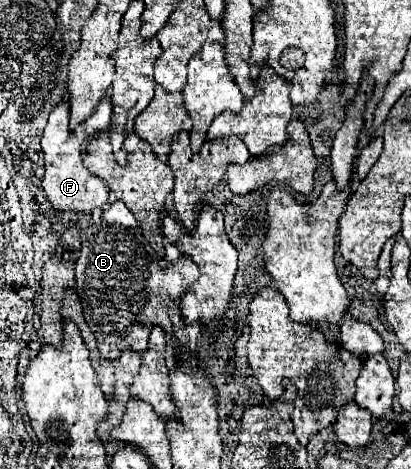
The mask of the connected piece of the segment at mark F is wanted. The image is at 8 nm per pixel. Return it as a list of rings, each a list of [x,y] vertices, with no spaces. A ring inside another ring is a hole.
[[[105,96],[99,102],[99,108],[95,108],[95,112],[91,114],[91,118],[87,118],[75,132],[71,132],[67,128],[69,124],[69,108],[67,104],[59,102],[49,116],[47,128],[43,130],[43,138],[41,138],[41,148],[45,154],[45,176],[43,176],[43,192],[47,196],[47,200],[51,202],[51,206],[55,210],[63,210],[63,212],[85,212],[91,214],[93,210],[105,210],[107,208],[107,198],[109,198],[109,188],[105,186],[103,180],[99,180],[97,176],[89,174],[89,170],[85,170],[83,162],[81,162],[81,146],[85,140],[93,138],[99,132],[105,132],[109,128],[111,122],[111,102],[109,96]]]

